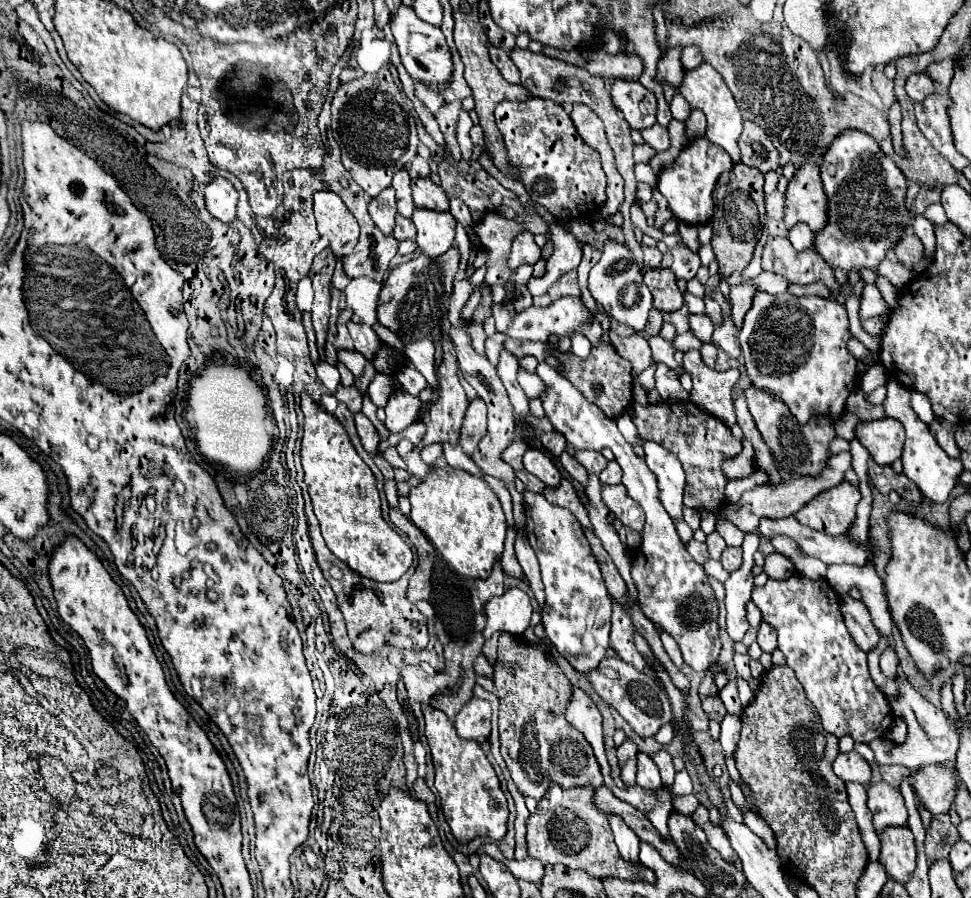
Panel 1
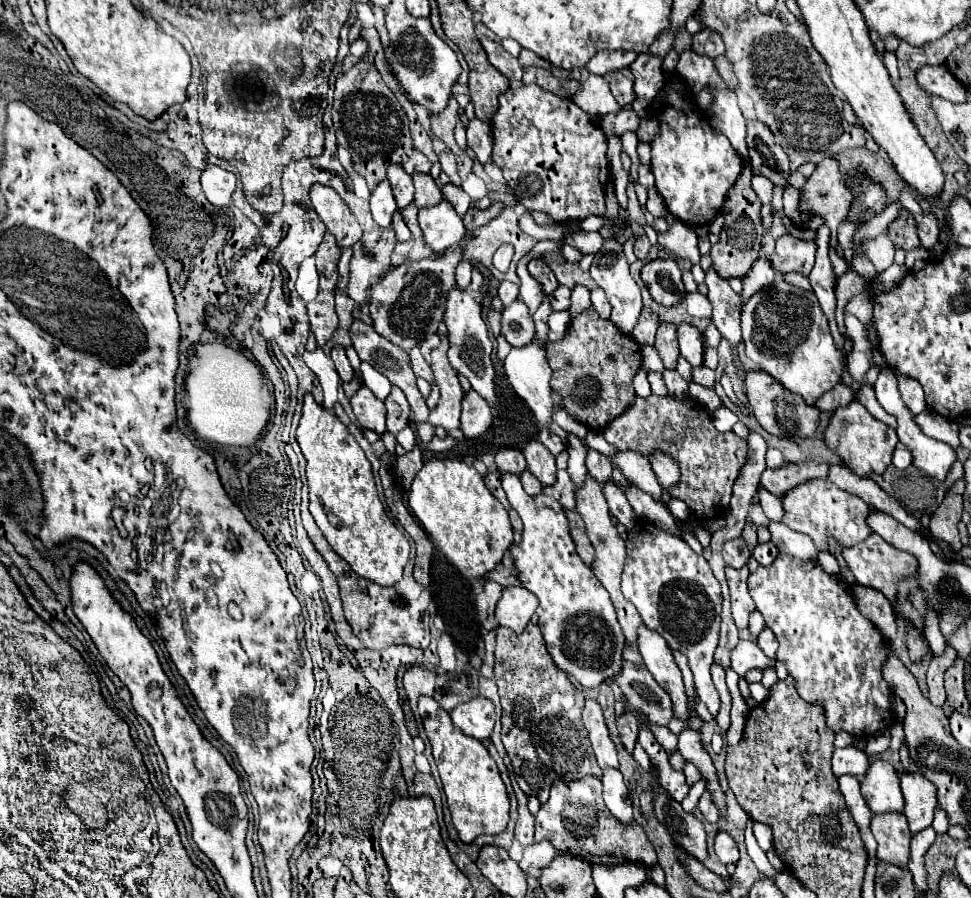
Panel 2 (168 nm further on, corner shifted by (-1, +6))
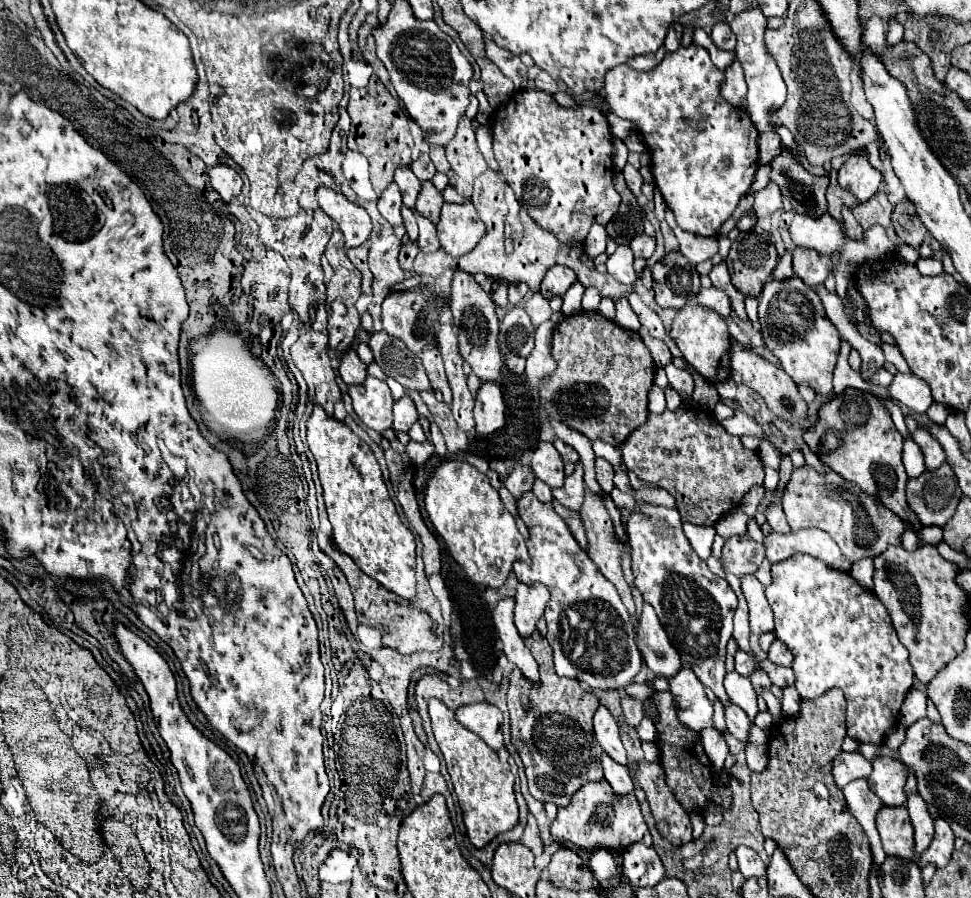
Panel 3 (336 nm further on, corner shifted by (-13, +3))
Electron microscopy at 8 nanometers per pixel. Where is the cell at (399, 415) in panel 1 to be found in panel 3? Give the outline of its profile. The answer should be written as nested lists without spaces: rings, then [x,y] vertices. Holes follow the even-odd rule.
[[[407,394],[399,400],[395,400],[393,414],[395,414],[395,422],[393,422],[395,432],[407,432],[411,428],[411,424],[417,422],[417,418],[419,418],[415,402]]]

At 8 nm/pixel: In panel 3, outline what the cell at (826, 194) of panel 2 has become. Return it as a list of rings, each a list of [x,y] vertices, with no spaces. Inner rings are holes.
[[[851,156],[845,166],[841,166],[837,182],[843,190],[851,192],[859,202],[867,202],[875,192],[879,192],[883,176],[875,170],[865,156]]]

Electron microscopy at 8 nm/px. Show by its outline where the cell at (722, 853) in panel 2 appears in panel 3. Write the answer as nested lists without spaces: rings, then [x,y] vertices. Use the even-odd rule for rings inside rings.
[[[739,846],[739,848],[735,850],[735,854],[737,854],[739,870],[743,872],[745,878],[749,878],[749,876],[753,876],[753,878],[765,876],[765,864],[763,864],[763,860],[757,856],[757,852],[753,852],[751,848]]]

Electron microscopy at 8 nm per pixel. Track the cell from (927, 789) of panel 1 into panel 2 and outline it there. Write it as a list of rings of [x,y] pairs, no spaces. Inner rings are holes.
[[[905,773],[901,777],[901,791],[903,791],[903,797],[905,797],[905,807],[903,807],[903,813],[907,809],[907,821],[909,821],[909,829],[911,833],[919,833],[923,829],[927,829],[933,821],[933,811],[937,809],[937,797],[935,797],[935,785],[925,779],[921,773]]]

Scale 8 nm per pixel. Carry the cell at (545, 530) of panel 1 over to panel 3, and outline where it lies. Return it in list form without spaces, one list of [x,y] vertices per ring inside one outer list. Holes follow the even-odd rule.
[[[525,492],[517,500],[517,506],[521,520],[529,528],[527,548],[531,562],[515,562],[513,572],[519,582],[529,586],[541,582],[551,592],[545,620],[555,672],[575,678],[593,690],[623,690],[641,670],[641,654],[635,644],[633,620],[615,586],[589,560],[587,552],[579,548],[551,502],[539,502],[533,492]]]

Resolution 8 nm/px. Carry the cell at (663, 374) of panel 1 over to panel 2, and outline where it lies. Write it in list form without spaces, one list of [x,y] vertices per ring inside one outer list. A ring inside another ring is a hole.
[[[649,371],[649,373],[647,373],[647,377],[649,377],[651,391],[653,391],[655,395],[667,395],[667,387],[665,387],[665,383],[663,383],[661,373],[653,373],[653,371]]]

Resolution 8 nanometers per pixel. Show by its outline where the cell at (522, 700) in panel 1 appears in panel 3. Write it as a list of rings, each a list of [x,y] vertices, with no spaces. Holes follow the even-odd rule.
[[[537,630],[525,638],[525,646],[539,664],[541,682],[539,686],[529,682],[517,668],[509,674],[507,706],[511,714],[511,740],[523,760],[531,796],[539,802],[567,806],[577,788],[603,778],[603,750],[595,740],[591,724],[599,700],[595,694],[585,692],[577,680],[555,674],[553,650]]]

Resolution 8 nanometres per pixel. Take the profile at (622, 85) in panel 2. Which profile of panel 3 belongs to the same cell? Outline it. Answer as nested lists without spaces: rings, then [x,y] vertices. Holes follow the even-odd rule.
[[[691,44],[691,48],[681,46],[677,52],[667,54],[647,72],[637,72],[627,64],[619,64],[605,74],[605,96],[611,112],[635,124],[637,132],[649,146],[653,162],[651,170],[667,206],[673,210],[677,224],[697,236],[715,236],[719,232],[721,224],[735,212],[739,200],[749,192],[759,168],[759,132],[753,128],[745,110],[725,102],[719,94],[721,82],[723,72],[715,68],[709,52],[695,44]]]

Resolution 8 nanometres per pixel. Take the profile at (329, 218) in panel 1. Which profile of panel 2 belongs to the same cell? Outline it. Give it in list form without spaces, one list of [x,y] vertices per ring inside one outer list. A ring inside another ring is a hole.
[[[311,185],[309,197],[313,201],[317,215],[321,217],[329,233],[337,239],[339,247],[351,247],[361,239],[361,225],[357,223],[347,203],[331,187]]]

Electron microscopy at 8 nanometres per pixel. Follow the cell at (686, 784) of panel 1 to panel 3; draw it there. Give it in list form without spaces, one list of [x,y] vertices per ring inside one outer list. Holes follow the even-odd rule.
[[[605,706],[597,708],[597,712],[593,716],[593,728],[595,728],[595,736],[601,744],[601,748],[605,750],[605,754],[609,754],[617,764],[627,764],[627,752],[619,738],[617,720]]]

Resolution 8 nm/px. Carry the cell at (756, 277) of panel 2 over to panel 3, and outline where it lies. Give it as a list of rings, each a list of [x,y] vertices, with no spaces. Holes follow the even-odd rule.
[[[783,254],[771,274],[773,280],[785,280],[785,278],[791,278],[793,276],[793,268],[791,268],[791,254]]]

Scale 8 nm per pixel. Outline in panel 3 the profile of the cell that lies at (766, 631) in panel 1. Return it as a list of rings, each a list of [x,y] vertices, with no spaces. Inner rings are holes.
[[[775,640],[775,642],[771,644],[771,648],[769,648],[767,656],[769,656],[769,660],[771,660],[771,662],[781,664],[781,666],[791,666],[791,662],[793,662],[793,656],[791,656],[789,648],[787,648],[781,640]]]

